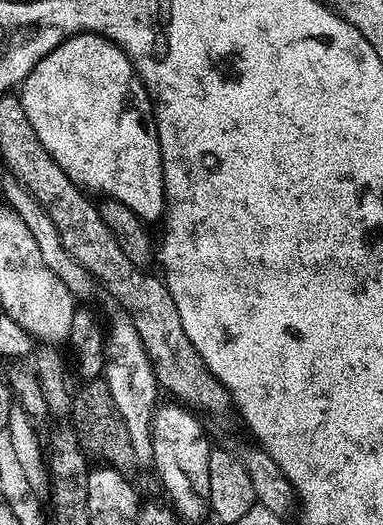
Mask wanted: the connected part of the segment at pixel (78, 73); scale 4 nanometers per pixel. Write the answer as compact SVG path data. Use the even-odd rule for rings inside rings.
M76 34L62 44L58 44L58 48L54 48L54 52L42 56L42 60L38 60L38 64L34 64L34 68L18 87L18 97L22 108L26 108L26 116L30 119L30 124L34 124L34 132L38 132L38 140L42 140L42 148L46 148L46 152L50 152L50 156L58 164L58 168L62 168L62 172L66 172L66 176L70 176L72 182L85 191L97 190L100 196L107 196L126 204L126 208L133 210L146 224L153 224L152 222L156 221L159 223L165 217L164 173L162 172L158 132L156 131L156 117L152 111L152 98L144 83L137 76L132 61L128 59L126 52L120 46L114 45L109 38L103 38L100 34Z

